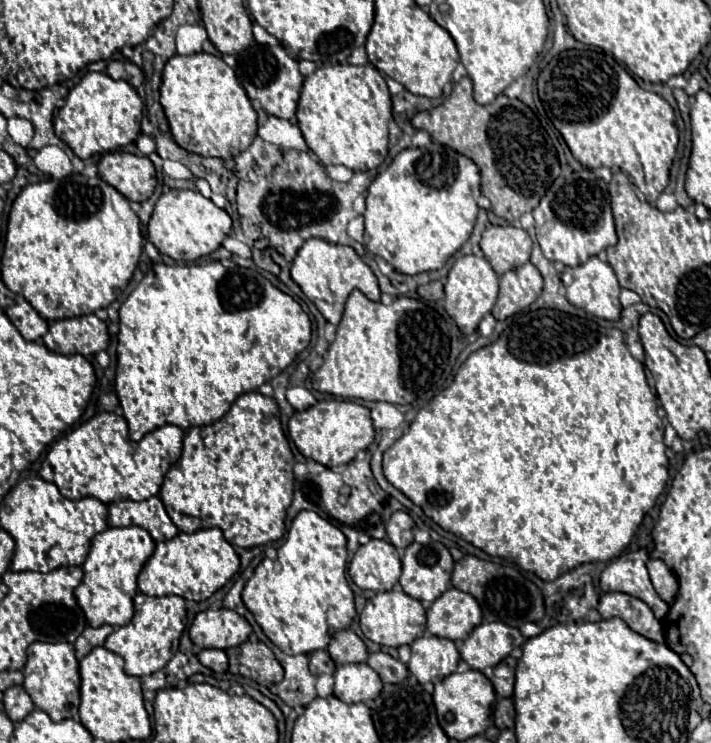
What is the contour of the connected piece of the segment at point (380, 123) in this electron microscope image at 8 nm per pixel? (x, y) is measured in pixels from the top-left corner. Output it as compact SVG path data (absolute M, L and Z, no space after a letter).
M323 66L305 78L297 104L297 122L309 150L323 166L343 164L353 172L377 168L387 156L391 96L379 70L365 66Z

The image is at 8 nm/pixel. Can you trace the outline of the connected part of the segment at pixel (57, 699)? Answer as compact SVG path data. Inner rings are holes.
M35 642L27 648L27 664L23 668L23 688L31 696L33 704L47 712L53 722L65 718L77 718L79 708L79 666L73 644L67 642Z

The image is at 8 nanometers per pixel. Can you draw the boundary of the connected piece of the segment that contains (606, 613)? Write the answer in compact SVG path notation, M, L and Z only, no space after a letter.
M609 592L601 596L597 610L603 618L623 618L631 630L653 642L665 642L661 622L653 616L651 608L639 598L633 598L623 592Z

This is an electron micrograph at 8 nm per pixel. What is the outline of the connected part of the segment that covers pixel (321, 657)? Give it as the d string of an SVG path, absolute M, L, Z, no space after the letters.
M325 650L313 652L313 654L309 654L309 658L311 658L311 672L313 672L315 676L331 674L331 670L333 670L333 662L331 662L331 658L325 654Z

